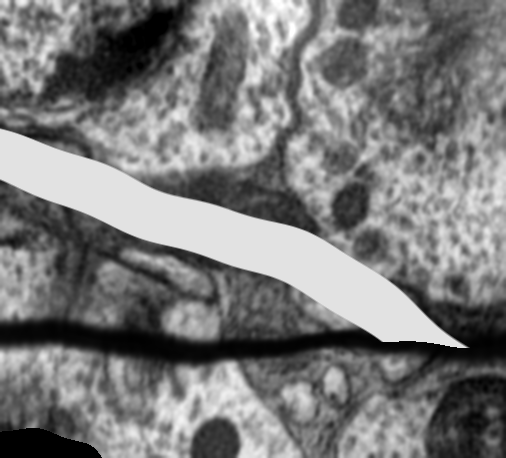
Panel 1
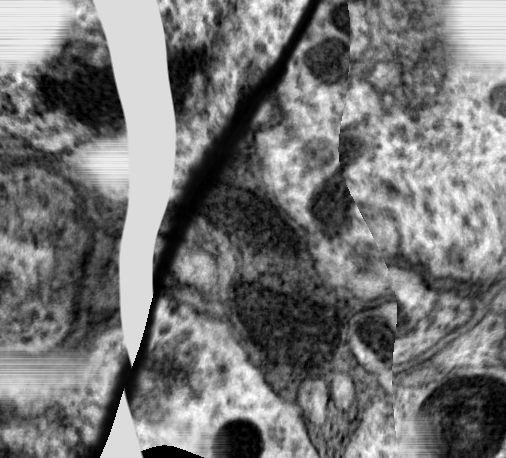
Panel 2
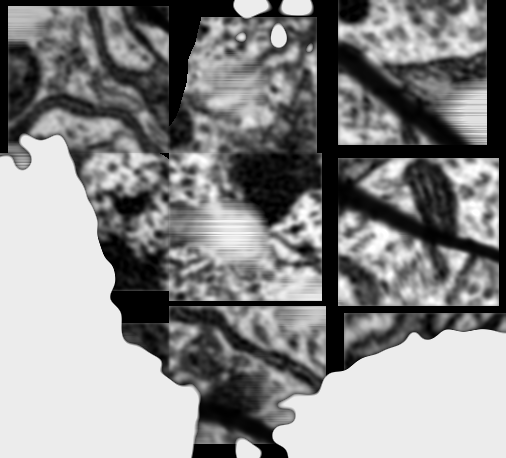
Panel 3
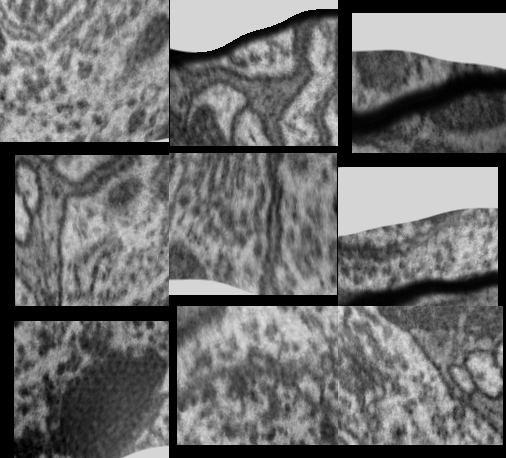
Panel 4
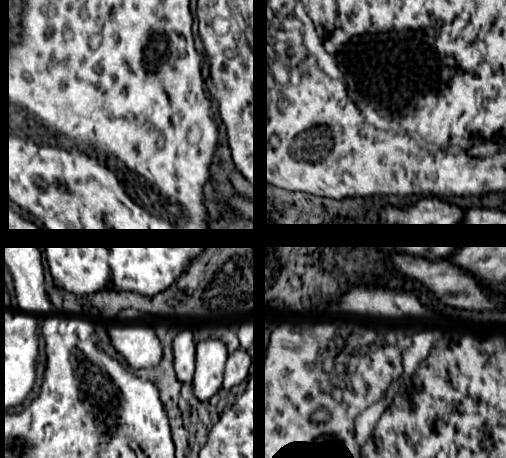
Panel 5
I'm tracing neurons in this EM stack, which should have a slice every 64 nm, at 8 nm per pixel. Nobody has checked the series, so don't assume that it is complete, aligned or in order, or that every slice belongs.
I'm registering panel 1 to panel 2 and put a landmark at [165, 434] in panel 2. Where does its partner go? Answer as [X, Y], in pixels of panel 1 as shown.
[149, 437]

